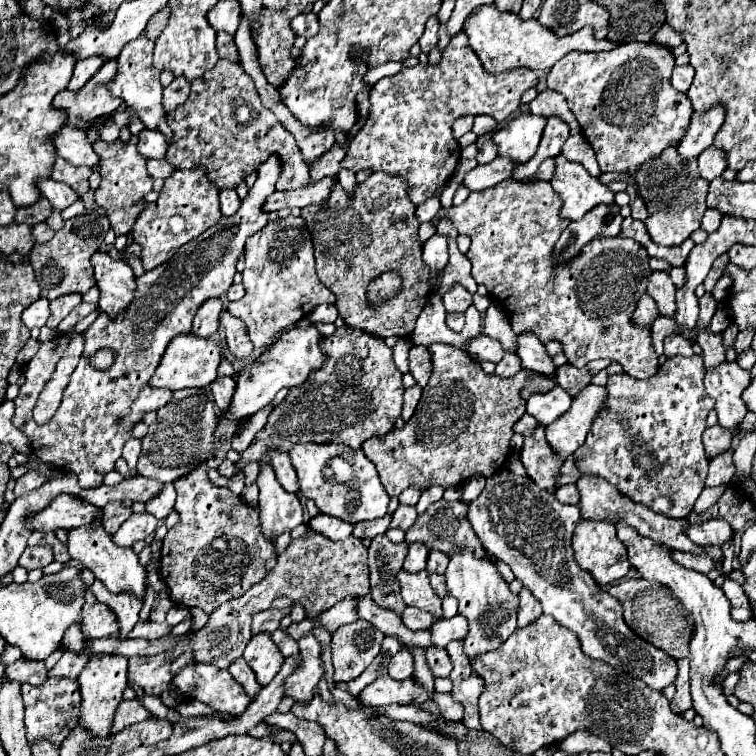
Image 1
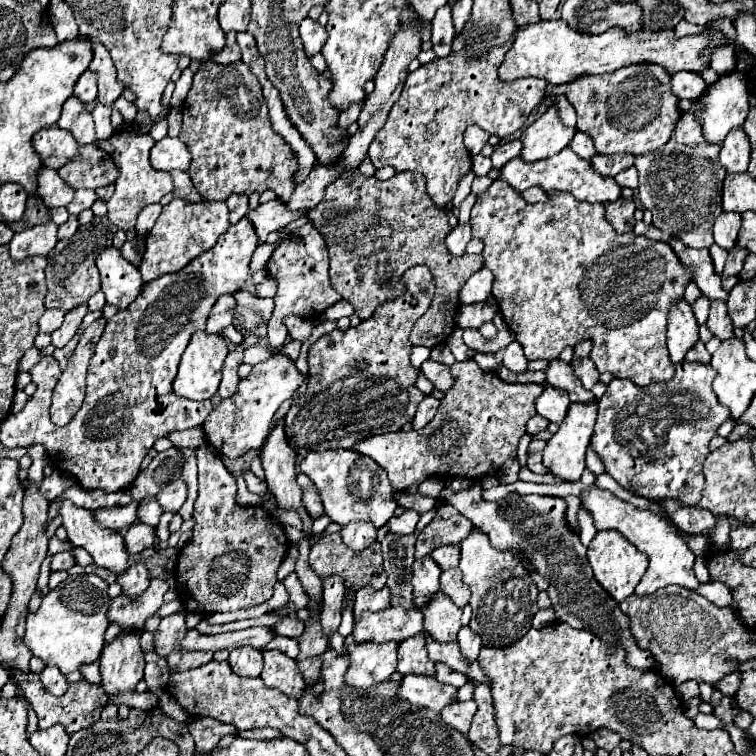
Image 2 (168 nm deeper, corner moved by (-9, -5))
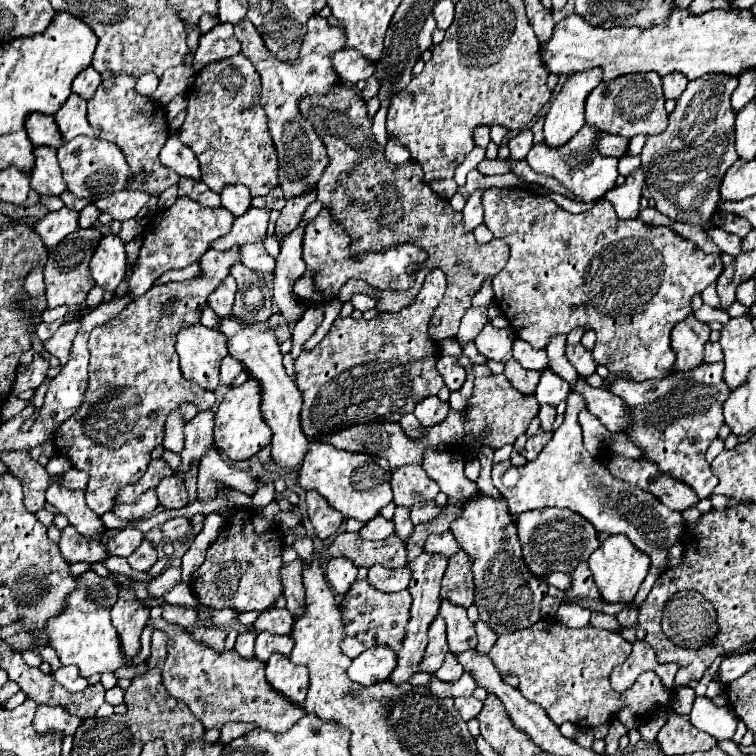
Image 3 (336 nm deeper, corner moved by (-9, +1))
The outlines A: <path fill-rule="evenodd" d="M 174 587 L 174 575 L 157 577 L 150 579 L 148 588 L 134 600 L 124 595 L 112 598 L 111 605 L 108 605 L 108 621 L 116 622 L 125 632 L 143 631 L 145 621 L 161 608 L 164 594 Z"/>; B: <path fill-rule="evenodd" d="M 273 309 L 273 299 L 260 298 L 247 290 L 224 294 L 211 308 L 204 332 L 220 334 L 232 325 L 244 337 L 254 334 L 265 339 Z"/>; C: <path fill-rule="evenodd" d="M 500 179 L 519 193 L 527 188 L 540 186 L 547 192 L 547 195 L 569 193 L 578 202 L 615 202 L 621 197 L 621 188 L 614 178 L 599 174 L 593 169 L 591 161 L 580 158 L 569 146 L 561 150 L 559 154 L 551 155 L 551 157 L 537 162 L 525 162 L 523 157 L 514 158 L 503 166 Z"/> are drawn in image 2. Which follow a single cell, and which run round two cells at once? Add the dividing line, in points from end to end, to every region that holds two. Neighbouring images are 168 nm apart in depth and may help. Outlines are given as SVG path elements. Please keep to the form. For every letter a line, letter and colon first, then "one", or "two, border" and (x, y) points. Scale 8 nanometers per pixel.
A: one
B: two, border (232, 295), (235, 300), (232, 324)
C: one

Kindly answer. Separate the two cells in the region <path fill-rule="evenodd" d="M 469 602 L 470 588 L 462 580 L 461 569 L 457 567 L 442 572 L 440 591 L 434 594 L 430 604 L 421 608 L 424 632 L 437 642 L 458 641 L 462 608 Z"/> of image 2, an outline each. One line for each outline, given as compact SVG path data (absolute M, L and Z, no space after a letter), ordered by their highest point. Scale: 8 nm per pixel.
M458 567L441 573L440 591L461 609L470 602L470 588L463 582L461 569Z
M438 591L431 598L430 604L421 608L421 612L424 615L423 629L428 637L442 643L458 641L463 610L446 594Z

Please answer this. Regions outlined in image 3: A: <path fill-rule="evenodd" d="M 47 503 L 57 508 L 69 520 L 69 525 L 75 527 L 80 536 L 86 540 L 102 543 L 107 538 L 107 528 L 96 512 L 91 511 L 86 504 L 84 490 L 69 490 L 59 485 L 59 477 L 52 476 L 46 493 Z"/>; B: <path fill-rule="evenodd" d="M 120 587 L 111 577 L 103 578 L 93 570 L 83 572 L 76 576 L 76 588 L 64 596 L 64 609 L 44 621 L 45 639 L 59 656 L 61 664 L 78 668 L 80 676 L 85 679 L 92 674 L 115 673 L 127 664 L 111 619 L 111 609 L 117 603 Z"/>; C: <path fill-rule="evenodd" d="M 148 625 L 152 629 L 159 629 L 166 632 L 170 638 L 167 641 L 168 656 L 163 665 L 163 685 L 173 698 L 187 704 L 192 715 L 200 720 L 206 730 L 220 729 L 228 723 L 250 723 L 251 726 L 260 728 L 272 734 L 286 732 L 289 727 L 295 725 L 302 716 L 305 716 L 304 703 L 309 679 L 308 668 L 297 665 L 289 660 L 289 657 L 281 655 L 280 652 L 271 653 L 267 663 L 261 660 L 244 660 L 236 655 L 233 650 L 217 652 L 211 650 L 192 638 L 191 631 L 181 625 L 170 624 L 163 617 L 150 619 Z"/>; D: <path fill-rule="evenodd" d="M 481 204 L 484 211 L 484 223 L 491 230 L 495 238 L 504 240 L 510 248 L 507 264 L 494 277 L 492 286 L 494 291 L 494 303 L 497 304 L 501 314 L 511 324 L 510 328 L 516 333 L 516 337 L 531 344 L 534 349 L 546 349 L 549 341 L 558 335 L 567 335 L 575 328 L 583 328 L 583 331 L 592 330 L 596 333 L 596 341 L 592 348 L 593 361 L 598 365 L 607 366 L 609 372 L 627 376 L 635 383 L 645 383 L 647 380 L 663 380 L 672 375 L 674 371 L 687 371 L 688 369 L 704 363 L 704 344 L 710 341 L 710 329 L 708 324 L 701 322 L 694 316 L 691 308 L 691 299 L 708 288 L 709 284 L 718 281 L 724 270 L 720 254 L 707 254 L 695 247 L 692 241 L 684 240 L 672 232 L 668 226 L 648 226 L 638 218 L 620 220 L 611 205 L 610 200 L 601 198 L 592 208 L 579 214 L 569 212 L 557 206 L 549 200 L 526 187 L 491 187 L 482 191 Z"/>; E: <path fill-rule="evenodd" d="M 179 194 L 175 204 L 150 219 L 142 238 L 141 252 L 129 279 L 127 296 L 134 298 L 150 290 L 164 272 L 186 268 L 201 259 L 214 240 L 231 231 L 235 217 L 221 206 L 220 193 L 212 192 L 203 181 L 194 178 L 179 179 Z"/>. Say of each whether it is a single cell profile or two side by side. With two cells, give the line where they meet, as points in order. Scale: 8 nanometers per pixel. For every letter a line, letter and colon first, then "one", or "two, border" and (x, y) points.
A: one
B: one
C: two, border (265, 663), (264, 673), (266, 681), (282, 695), (301, 705)
D: two, border (691, 313), (683, 317), (669, 334), (669, 344), (676, 356), (674, 370)
E: two, border (179, 197), (187, 196), (203, 205), (212, 207), (220, 205)

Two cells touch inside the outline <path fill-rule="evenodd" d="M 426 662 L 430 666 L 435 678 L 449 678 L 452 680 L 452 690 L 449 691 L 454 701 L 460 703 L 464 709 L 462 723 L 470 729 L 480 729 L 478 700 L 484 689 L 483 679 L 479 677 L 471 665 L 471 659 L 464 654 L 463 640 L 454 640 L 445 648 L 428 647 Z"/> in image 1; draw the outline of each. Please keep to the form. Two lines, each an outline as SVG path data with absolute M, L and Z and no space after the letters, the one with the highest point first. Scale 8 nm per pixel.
M454 640L445 648L453 664L449 676L453 687L449 693L464 709L463 725L480 729L478 700L484 689L483 679L474 672L471 659L464 654L463 640Z
M428 647L426 662L435 678L449 678L453 664L446 652L446 648Z

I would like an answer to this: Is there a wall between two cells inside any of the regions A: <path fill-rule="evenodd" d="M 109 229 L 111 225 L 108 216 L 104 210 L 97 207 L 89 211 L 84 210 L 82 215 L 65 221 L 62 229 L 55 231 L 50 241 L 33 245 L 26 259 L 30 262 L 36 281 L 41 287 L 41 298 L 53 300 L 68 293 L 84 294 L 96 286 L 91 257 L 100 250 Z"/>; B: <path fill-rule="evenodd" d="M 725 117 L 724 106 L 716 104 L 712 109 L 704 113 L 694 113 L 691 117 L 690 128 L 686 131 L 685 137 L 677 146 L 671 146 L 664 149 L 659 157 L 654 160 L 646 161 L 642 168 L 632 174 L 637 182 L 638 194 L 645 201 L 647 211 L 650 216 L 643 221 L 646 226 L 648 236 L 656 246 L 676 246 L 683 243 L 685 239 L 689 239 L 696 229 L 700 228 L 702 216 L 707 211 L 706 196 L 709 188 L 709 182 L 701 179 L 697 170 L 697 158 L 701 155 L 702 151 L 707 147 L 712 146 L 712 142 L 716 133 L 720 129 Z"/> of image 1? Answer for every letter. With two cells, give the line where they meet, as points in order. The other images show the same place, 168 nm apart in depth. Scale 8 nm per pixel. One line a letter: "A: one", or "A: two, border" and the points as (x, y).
A: one
B: two, border (676, 147), (677, 154), (683, 161), (695, 159)

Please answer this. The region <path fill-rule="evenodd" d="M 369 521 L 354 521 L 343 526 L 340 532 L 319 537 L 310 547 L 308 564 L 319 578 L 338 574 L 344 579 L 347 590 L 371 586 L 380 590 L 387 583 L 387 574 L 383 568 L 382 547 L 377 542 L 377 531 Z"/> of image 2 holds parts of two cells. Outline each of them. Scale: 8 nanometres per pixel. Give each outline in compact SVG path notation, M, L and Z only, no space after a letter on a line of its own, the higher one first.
M359 520L343 526L340 534L345 545L355 552L360 552L376 542L377 530L371 522Z
M340 532L327 534L319 537L315 544L310 547L308 564L316 572L319 578L327 578L330 575L338 574L344 579L347 590L371 586L380 590L387 583L387 574L383 568L382 547L380 542L374 542L368 548L360 552L355 552L345 545Z

